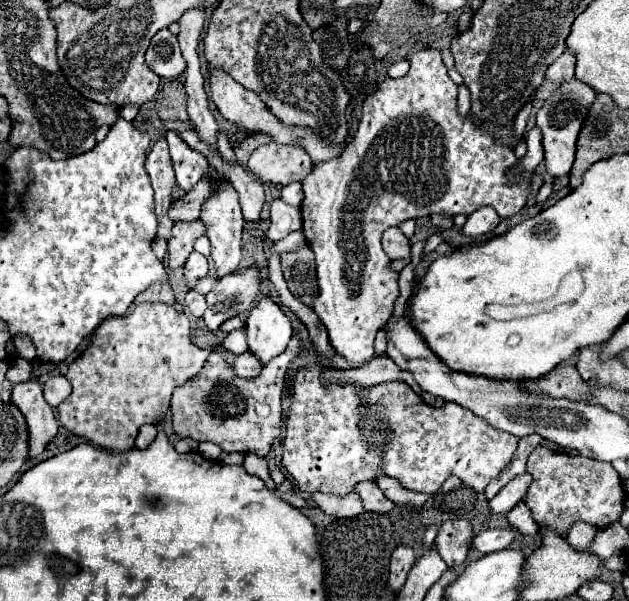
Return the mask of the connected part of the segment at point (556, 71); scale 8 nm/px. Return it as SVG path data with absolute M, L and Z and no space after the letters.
M566 48L564 54L560 58L556 58L556 62L552 62L552 66L548 66L546 78L554 84L562 84L564 80L574 78L574 68L576 68L576 56Z

